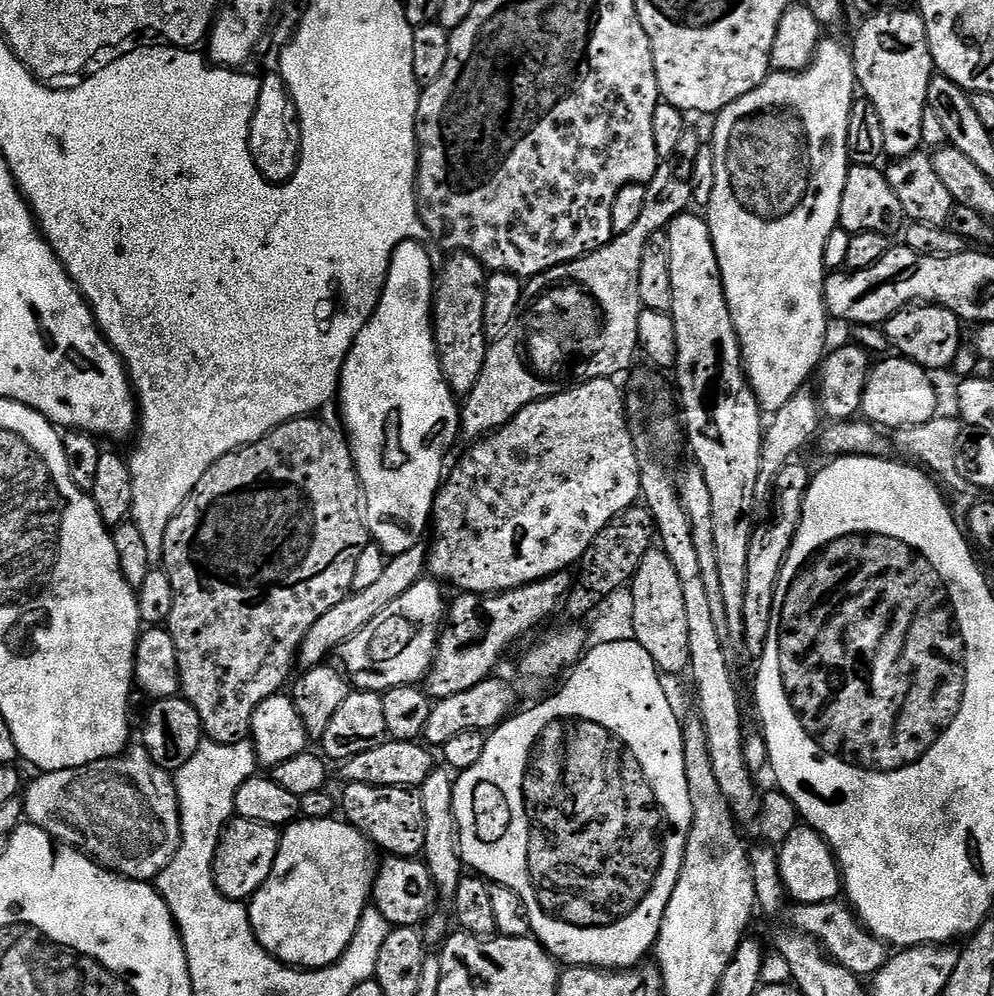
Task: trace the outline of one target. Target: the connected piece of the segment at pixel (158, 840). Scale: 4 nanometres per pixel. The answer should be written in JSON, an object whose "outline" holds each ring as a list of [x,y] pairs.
{"outline":[[[144,747],[134,748],[125,751],[122,758],[115,762],[88,764],[85,768],[67,768],[37,775],[37,780],[22,792],[23,819],[42,829],[57,845],[84,853],[88,859],[96,861],[109,872],[115,872],[117,876],[152,882],[172,861],[176,847],[180,845],[180,803],[169,772],[153,764]]]}

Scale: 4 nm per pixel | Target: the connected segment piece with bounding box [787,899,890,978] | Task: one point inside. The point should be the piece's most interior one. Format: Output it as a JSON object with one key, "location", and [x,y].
{"location":[834,925]}

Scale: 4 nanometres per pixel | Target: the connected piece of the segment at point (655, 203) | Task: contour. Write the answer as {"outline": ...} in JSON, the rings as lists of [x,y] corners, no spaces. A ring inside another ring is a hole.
{"outline":[[[692,134],[685,135],[683,142],[678,146],[675,154],[675,163],[672,172],[676,176],[684,176],[684,180],[668,180],[667,167],[661,166],[654,174],[654,178],[646,185],[646,203],[642,206],[642,215],[638,218],[638,222],[634,222],[634,226],[630,226],[630,230],[613,235],[612,240],[598,250],[588,253],[588,255],[571,260],[565,264],[554,266],[550,270],[546,270],[542,274],[531,277],[524,284],[524,293],[522,294],[522,302],[520,303],[520,313],[516,316],[514,323],[504,331],[503,336],[493,339],[488,346],[486,354],[486,362],[482,366],[482,374],[478,378],[478,382],[474,382],[474,390],[470,390],[466,399],[463,401],[460,409],[460,436],[468,439],[468,442],[475,442],[501,428],[502,425],[508,424],[518,413],[528,404],[533,404],[535,400],[543,400],[546,396],[553,396],[559,392],[564,392],[568,387],[577,384],[585,384],[587,380],[602,380],[605,378],[619,377],[619,372],[624,372],[632,364],[632,359],[638,356],[640,343],[638,342],[638,318],[642,311],[640,303],[640,291],[638,290],[638,274],[642,270],[642,258],[646,254],[646,246],[650,242],[650,238],[654,238],[654,234],[665,231],[668,223],[675,218],[681,216],[682,213],[689,211],[692,199],[692,181],[688,179],[692,175],[692,165],[696,162],[696,155],[702,151],[702,144],[692,137]]]}

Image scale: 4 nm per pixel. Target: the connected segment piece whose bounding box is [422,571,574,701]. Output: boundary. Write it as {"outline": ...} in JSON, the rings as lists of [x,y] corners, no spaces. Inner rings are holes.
{"outline":[[[571,571],[559,572],[553,576],[547,576],[544,580],[530,582],[521,588],[497,592],[490,596],[478,596],[475,594],[457,595],[457,600],[451,601],[446,612],[446,627],[441,631],[440,641],[436,644],[436,657],[432,659],[432,669],[422,681],[423,691],[427,692],[433,701],[454,698],[454,694],[463,694],[482,681],[489,679],[492,672],[500,664],[500,659],[508,652],[508,647],[515,640],[520,640],[531,628],[536,628],[547,616],[556,612],[556,607],[561,607],[562,602],[567,601],[568,593],[572,591],[574,576]]]}

